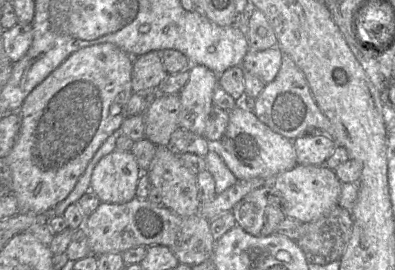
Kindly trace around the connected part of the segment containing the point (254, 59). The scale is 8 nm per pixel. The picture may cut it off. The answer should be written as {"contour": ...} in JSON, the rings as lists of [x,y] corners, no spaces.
{"contour":[[[278,46],[263,51],[249,50],[241,66],[245,73],[254,74],[265,84],[268,84],[277,76],[281,67],[283,55],[283,52]]]}

